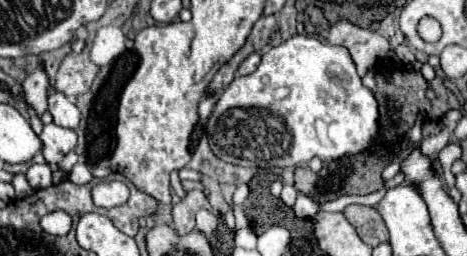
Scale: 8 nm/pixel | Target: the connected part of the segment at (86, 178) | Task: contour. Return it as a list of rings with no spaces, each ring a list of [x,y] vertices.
[[[77,164],[77,166],[73,166],[73,170],[69,172],[69,180],[75,182],[75,184],[87,184],[87,182],[91,182],[93,176],[91,176],[89,164]]]

